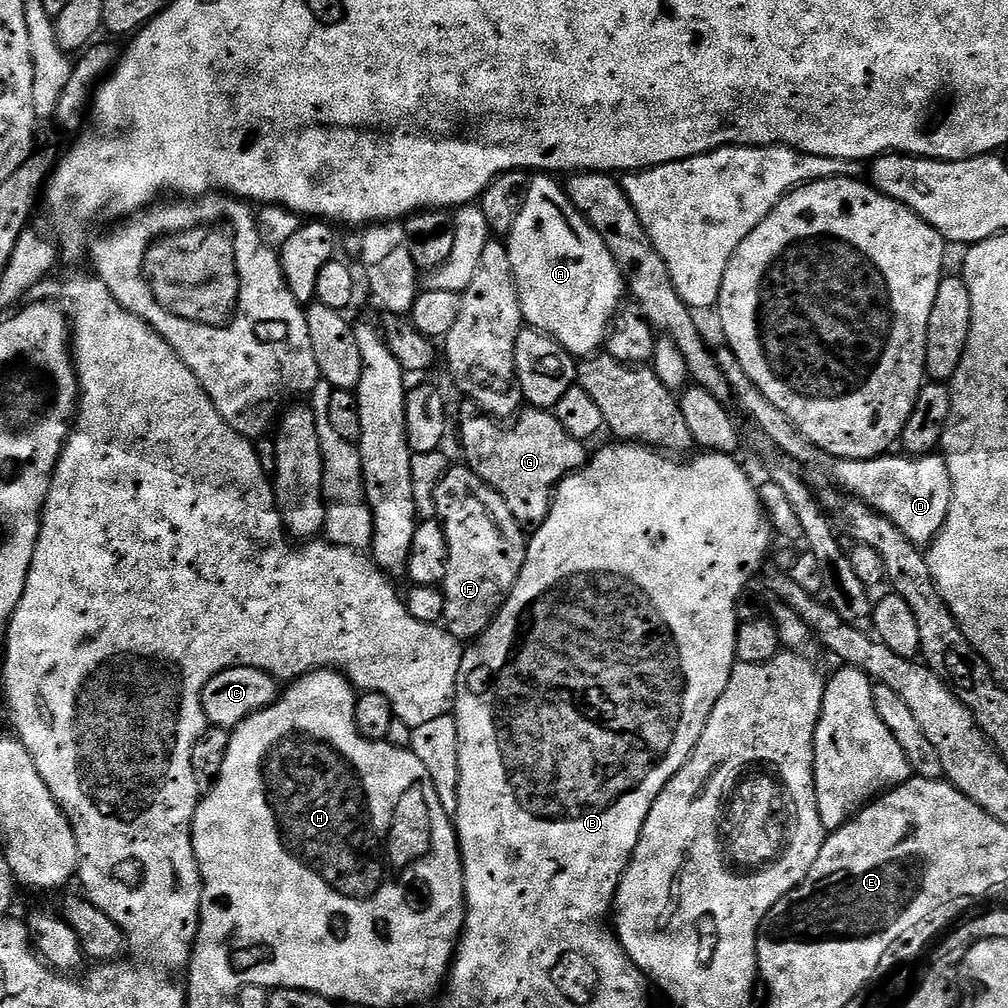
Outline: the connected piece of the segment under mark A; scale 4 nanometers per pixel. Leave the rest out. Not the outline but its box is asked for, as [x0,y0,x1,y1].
[506,174,626,358]

